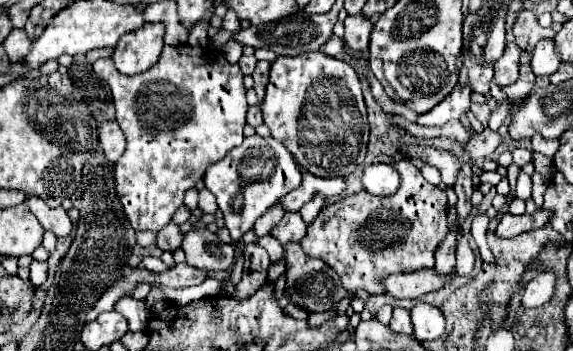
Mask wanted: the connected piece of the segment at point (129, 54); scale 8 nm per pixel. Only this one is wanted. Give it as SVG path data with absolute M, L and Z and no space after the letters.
M145 23L139 31L123 35L113 53L115 67L125 75L135 75L147 71L157 63L163 49L163 23Z

